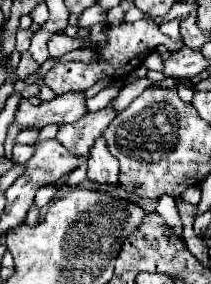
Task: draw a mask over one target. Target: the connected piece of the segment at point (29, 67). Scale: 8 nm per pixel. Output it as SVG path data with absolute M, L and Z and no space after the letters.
M24 53L22 55L22 59L20 59L20 65L18 65L18 79L28 79L28 75L30 73L34 73L34 71L38 71L38 63L36 61L32 61L32 57L28 55L28 53Z

